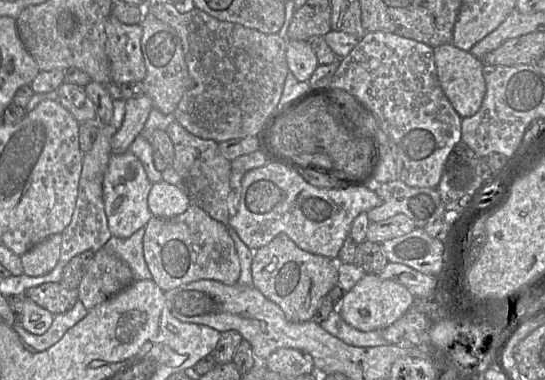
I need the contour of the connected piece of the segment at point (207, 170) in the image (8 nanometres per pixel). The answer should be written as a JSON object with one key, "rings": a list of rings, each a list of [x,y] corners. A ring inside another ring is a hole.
{"rings":[[[176,120],[169,124],[166,132],[174,147],[171,167],[181,177],[190,204],[198,205],[210,217],[229,226],[227,198],[230,192],[231,161],[220,154],[216,141],[203,139],[190,133]]]}

